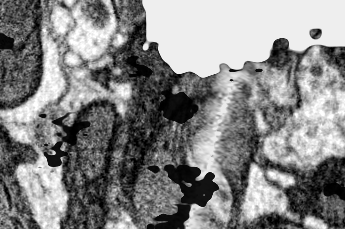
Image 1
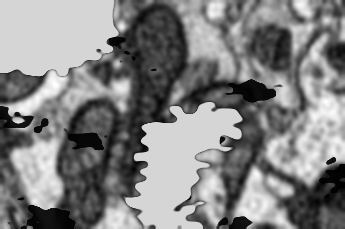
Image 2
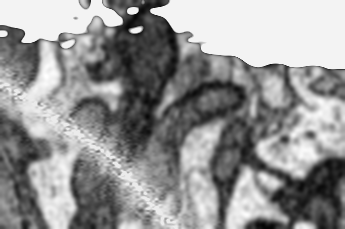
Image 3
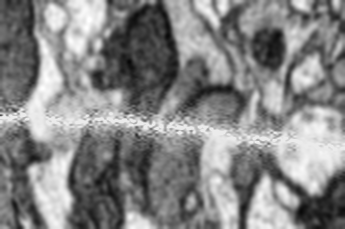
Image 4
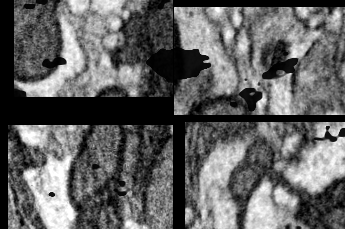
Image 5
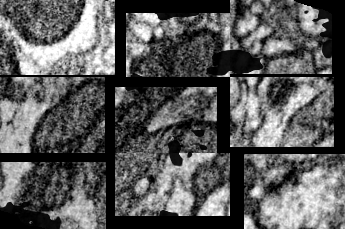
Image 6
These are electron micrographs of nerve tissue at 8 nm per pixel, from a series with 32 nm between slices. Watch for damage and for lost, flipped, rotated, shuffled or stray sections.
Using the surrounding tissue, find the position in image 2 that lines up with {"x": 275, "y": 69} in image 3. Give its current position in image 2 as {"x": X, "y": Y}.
{"x": 285, "y": 70}

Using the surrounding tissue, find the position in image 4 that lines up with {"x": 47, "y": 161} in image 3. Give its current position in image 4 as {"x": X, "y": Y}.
{"x": 47, "y": 162}

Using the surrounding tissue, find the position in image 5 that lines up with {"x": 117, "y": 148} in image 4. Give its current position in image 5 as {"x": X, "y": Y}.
{"x": 120, "y": 162}

